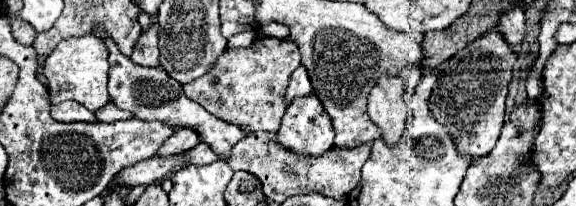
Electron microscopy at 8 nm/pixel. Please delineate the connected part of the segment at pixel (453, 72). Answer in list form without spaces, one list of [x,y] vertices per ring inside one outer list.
[[[494,28],[442,64],[442,72],[430,96],[430,112],[438,124],[448,130],[458,152],[470,156],[472,162],[490,154],[500,138],[504,126],[504,100],[514,62],[516,54]]]

